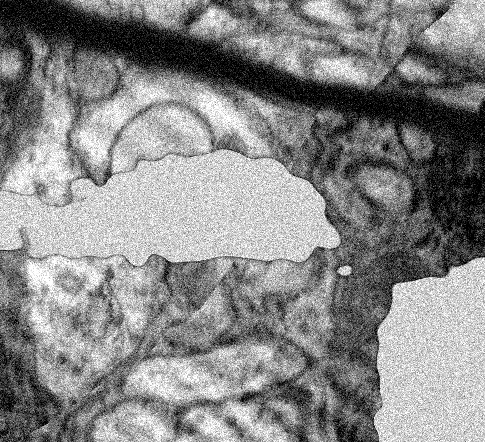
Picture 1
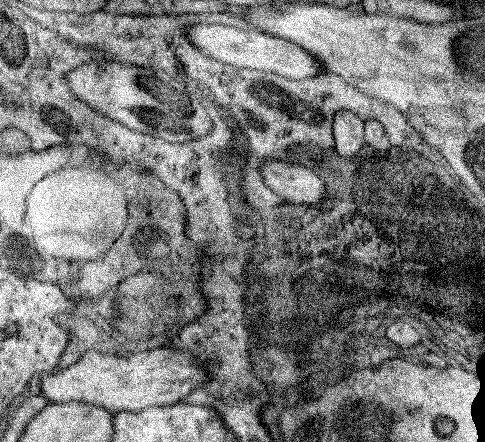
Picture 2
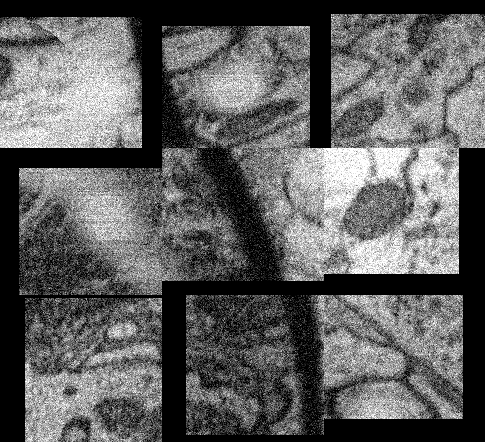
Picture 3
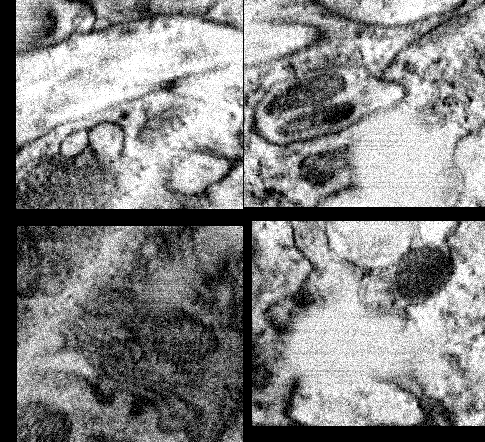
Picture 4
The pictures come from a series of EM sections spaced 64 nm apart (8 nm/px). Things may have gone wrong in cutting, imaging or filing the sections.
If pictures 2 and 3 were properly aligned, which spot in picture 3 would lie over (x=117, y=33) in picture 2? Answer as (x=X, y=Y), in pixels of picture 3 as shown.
(x=282, y=38)

